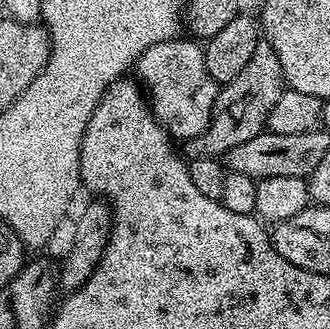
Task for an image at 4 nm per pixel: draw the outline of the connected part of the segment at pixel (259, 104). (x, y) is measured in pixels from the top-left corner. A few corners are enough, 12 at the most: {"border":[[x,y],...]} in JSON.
{"border":[[268,42],[217,94],[192,155],[266,131],[287,85]]}

